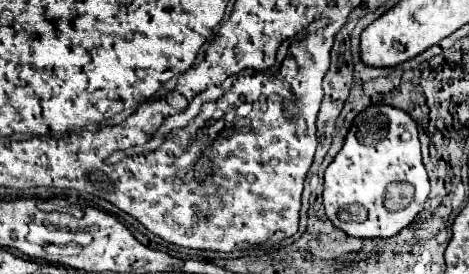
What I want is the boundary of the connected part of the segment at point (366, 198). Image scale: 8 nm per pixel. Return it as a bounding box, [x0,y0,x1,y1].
[324,105,430,239]

